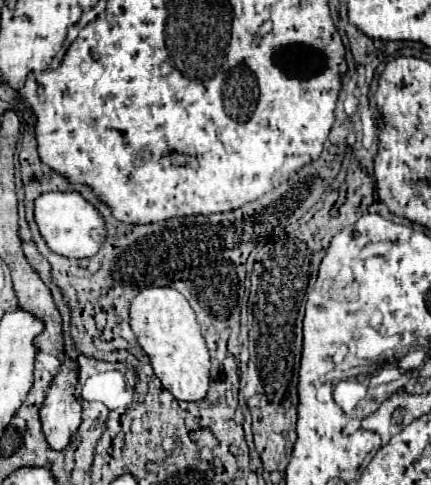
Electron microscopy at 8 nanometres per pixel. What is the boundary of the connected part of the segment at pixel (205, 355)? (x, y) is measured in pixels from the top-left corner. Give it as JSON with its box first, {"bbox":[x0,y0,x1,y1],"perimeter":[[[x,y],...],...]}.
{"bbox":[131,288,209,402],"perimeter":[[[145,288],[131,304],[131,330],[163,386],[185,402],[199,402],[209,388],[209,352],[189,302],[175,288]]]}

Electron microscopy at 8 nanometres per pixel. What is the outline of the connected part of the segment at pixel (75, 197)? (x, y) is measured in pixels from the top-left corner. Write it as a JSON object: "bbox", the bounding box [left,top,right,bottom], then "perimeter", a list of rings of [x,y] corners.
{"bbox":[35,192,107,258],"perimeter":[[[47,192],[35,198],[35,222],[51,252],[65,258],[91,258],[101,248],[107,230],[99,212],[79,192]]]}

